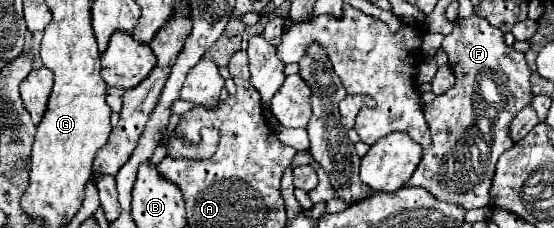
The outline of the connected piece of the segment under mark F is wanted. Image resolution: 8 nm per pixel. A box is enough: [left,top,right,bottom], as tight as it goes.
[407,16,533,210]

